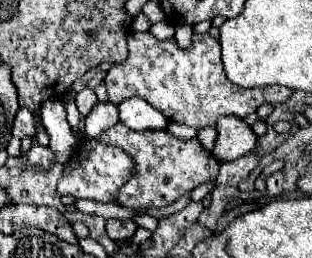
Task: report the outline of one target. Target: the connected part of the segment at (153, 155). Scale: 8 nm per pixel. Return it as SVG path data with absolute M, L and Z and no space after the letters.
M118 122L114 128L102 132L102 136L96 140L122 148L134 160L134 176L130 176L130 180L122 186L122 192L118 192L116 204L130 206L138 212L176 202L180 196L190 194L198 184L216 178L220 170L220 162L200 144L200 140L176 140L176 136L168 130L130 132L130 128Z

